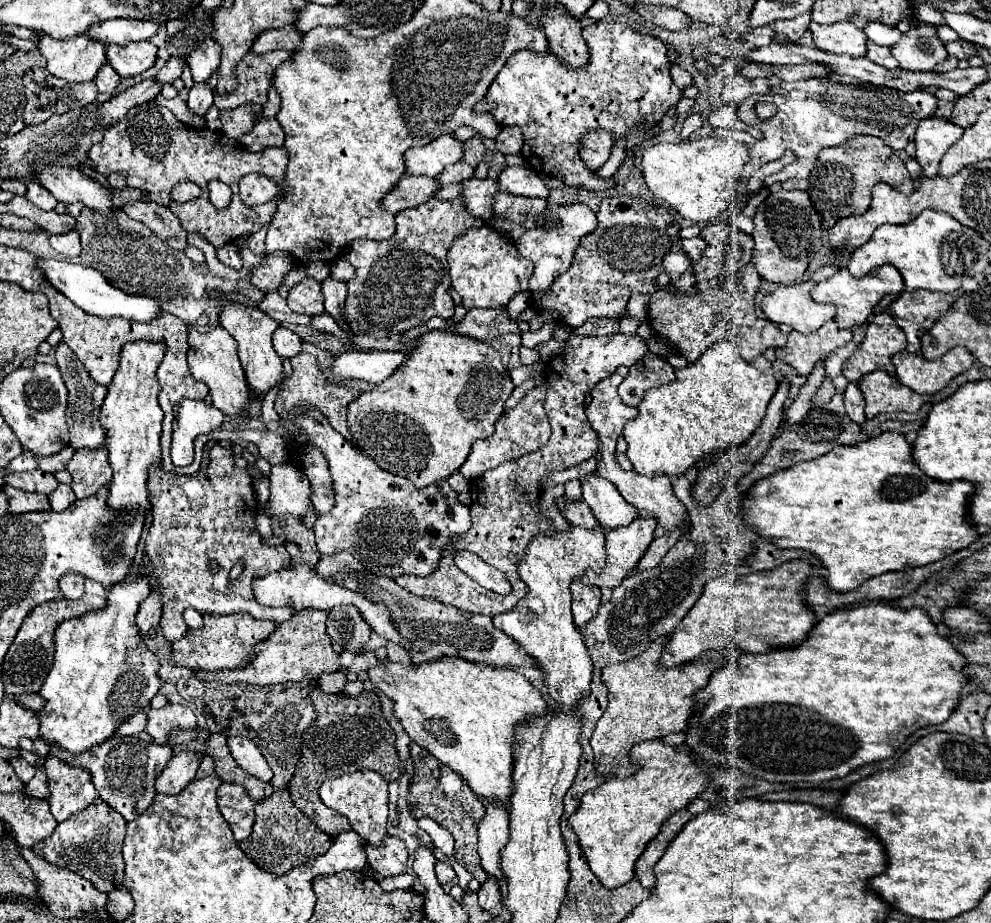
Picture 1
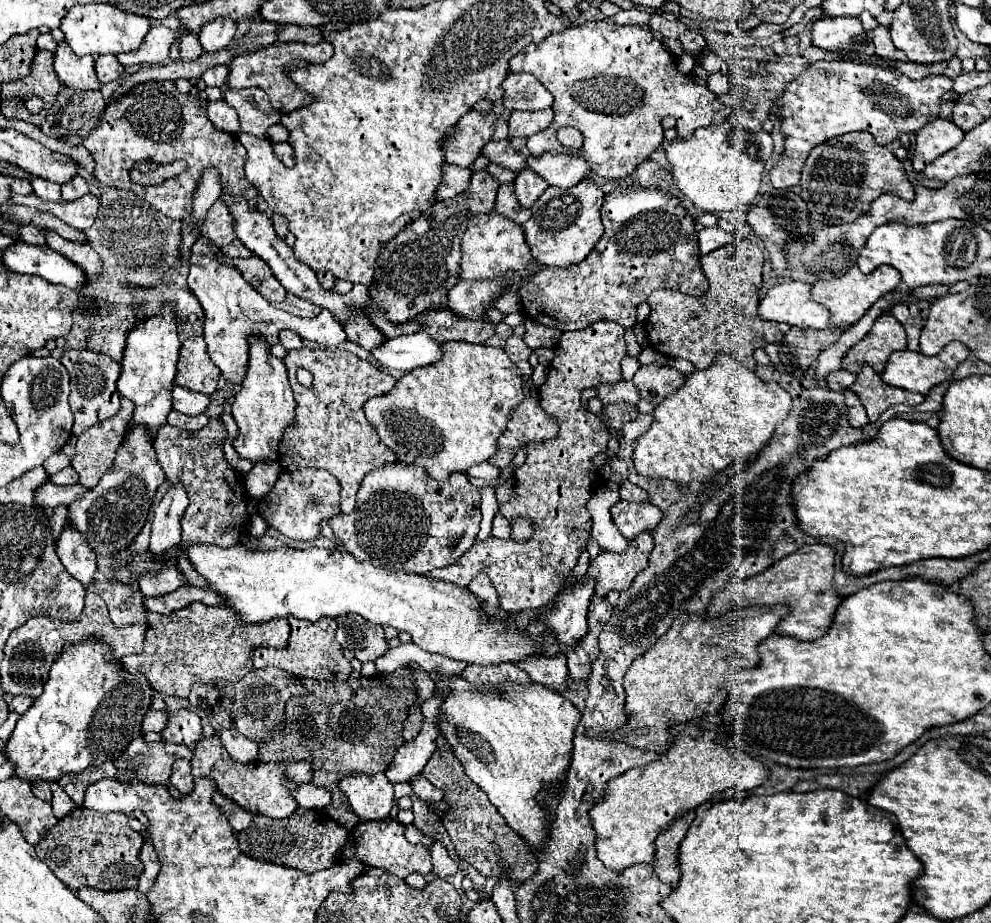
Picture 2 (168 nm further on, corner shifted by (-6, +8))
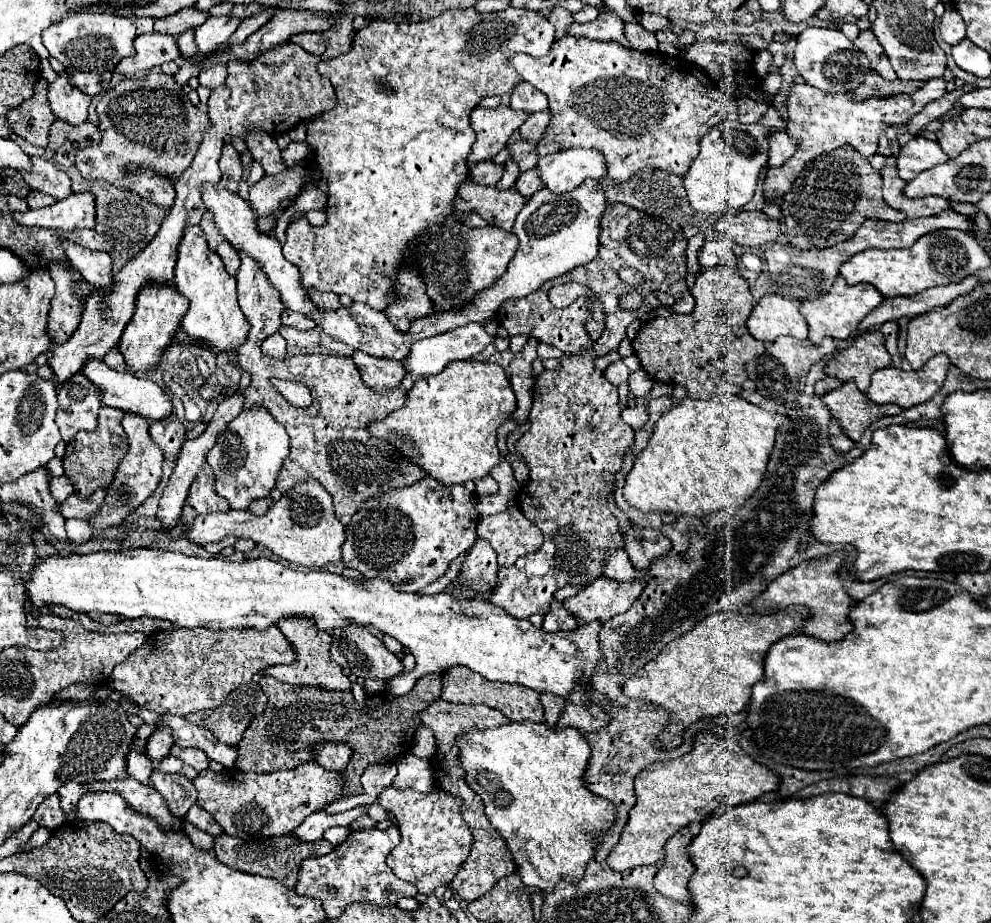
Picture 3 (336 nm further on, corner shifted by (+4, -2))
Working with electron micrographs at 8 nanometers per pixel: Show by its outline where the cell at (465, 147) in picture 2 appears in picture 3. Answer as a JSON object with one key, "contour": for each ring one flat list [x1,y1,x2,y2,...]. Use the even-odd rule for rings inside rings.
{"contour":[[510,106,498,108,476,108,472,112,472,128,476,130,476,144,468,156,468,164,478,164,482,160,494,158,508,142,508,138,524,124,528,118,522,110,512,110]]}

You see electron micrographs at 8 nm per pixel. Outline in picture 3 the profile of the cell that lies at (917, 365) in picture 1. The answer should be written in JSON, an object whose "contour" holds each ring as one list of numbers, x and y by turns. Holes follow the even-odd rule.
{"contour":[[936,354,918,372,914,372,914,370,900,370,900,368,892,368,892,366,876,370,872,374,872,384,866,390,866,396,874,404,898,404,902,410,908,410,908,408,912,408,916,404,928,402,942,388,948,368,950,368,950,360,944,358,944,354]]}

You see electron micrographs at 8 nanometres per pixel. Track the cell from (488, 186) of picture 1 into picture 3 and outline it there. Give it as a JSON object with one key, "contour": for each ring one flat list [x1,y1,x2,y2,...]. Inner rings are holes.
{"contour":[[508,160,506,162,506,170,504,170,504,176,500,178,500,182,496,184,500,190,508,190,510,186,514,186,516,184,516,178,520,176,520,168,516,166,516,162,512,162,512,160]]}

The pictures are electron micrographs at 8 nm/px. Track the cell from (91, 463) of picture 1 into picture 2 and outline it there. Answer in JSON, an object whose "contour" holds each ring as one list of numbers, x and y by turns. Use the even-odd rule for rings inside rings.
{"contour":[[124,398,122,400,122,408,116,416,100,422,100,424,94,424,92,428,88,428,86,432,82,432,82,436,78,438,76,442,76,456,74,456,74,462,72,462,72,468,78,472,80,476,80,484,84,488,92,488,98,484,98,480,102,478,102,474,112,466,114,462,114,456,116,456,116,450,118,446,122,444,122,434,126,432,126,428,130,426,130,418,132,418,132,412,134,412,134,404]]}

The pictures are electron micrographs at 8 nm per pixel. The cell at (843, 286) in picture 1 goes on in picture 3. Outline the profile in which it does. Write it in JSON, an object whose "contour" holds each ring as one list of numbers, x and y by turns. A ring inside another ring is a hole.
{"contour":[[836,276,834,286,818,300,806,300,802,302,802,314,808,322,808,340,812,344,820,344,822,338,830,336,836,340,846,340,850,338,858,324,864,320,866,314,870,314,874,308,878,308,882,304,882,296,878,294,878,290,874,290,874,286,868,284,856,284,856,286,848,286,846,280,842,276]]}

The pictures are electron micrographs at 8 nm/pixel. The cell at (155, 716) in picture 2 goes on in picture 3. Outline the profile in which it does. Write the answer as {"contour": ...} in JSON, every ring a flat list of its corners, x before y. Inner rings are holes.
{"contour":[[158,728,150,738,148,738,148,744,146,744,146,750,148,750,148,758,154,760,154,762,160,762,162,758,166,758,170,754,170,748,174,744,174,738,172,738,172,730,166,728]]}

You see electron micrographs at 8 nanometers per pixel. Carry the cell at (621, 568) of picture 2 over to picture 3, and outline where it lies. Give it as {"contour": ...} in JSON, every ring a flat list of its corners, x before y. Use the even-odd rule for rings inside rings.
{"contour":[[598,578,590,586,582,588,574,598,564,602,564,608,582,622,598,620,608,622,612,616,626,612,644,590,644,580,638,578,632,584,616,582,610,578]]}

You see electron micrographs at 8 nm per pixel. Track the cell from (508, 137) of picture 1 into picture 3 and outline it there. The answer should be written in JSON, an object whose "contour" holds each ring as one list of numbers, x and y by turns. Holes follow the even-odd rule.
{"contour":[[542,110,542,112,534,112,530,114,530,118,520,126,520,134,526,142,538,142,548,128,548,122,552,118,550,110]]}

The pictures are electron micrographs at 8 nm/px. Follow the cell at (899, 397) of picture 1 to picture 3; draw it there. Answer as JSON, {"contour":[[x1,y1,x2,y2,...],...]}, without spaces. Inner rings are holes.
{"contour":[[846,382,846,396,834,396,834,400,830,400,832,418,838,420,842,432,848,434,848,438,854,442,860,440,862,432,872,422,880,420,882,416,896,416,900,412,902,408,896,404,874,404,864,392,856,388,854,382]]}

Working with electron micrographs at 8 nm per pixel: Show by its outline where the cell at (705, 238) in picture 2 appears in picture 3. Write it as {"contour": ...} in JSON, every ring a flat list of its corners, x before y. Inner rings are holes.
{"contour":[[706,240,700,250,700,266,736,266,736,254,732,252,732,244,726,240]]}

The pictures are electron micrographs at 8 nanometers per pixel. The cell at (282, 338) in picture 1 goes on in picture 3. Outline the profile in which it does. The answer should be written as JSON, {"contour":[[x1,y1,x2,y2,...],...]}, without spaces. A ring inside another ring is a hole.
{"contour":[[276,332,272,336,268,336,264,342,262,342,262,352,270,358,276,358,276,360,284,360,286,356,286,342,284,338]]}

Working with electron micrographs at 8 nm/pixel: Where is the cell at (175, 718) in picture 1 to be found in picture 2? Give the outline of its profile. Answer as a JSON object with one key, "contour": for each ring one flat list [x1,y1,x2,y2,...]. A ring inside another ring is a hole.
{"contour":[[180,708,174,712,168,712,168,724,162,730,162,738,166,742,174,744,186,744,192,746,202,738,202,726,196,712]]}

